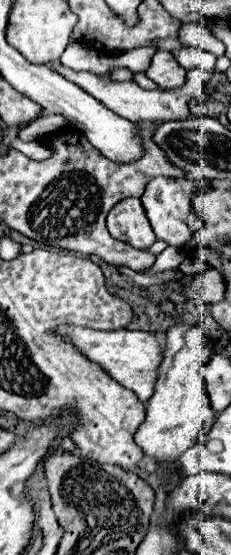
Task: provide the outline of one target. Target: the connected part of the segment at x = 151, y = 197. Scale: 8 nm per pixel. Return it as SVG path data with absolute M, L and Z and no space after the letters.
M156 177L146 185L146 191L142 195L142 205L146 209L146 215L150 219L150 225L156 233L158 239L168 241L170 245L176 247L190 247L194 241L192 231L198 231L204 223L200 217L194 213L194 203L192 199L196 193L202 189L208 189L208 181L204 179L172 179L172 177Z

